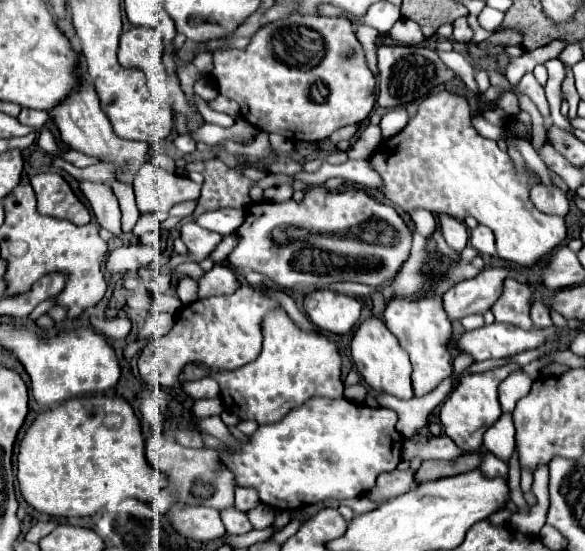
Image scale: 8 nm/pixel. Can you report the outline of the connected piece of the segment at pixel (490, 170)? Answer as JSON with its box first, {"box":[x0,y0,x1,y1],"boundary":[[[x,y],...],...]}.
{"box":[370,89,566,265],"boundary":[[[446,89],[431,92],[420,103],[418,113],[408,121],[408,125],[394,137],[382,139],[374,155],[370,157],[372,169],[382,177],[382,193],[386,199],[396,203],[400,209],[410,213],[416,207],[428,209],[432,213],[448,213],[462,221],[462,215],[472,215],[480,225],[486,225],[496,235],[498,257],[518,263],[532,265],[542,255],[548,255],[566,237],[564,217],[544,215],[530,203],[530,189],[524,173],[518,173],[512,159],[498,149],[496,141],[482,137],[472,127],[472,111],[464,95]]]}

